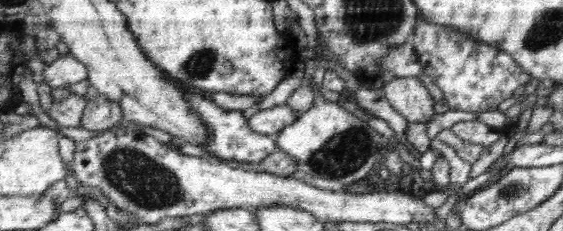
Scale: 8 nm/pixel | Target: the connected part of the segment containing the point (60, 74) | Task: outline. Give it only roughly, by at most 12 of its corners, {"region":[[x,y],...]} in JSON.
{"region":[[71,54],[44,70],[51,89],[86,80],[85,65]]}

